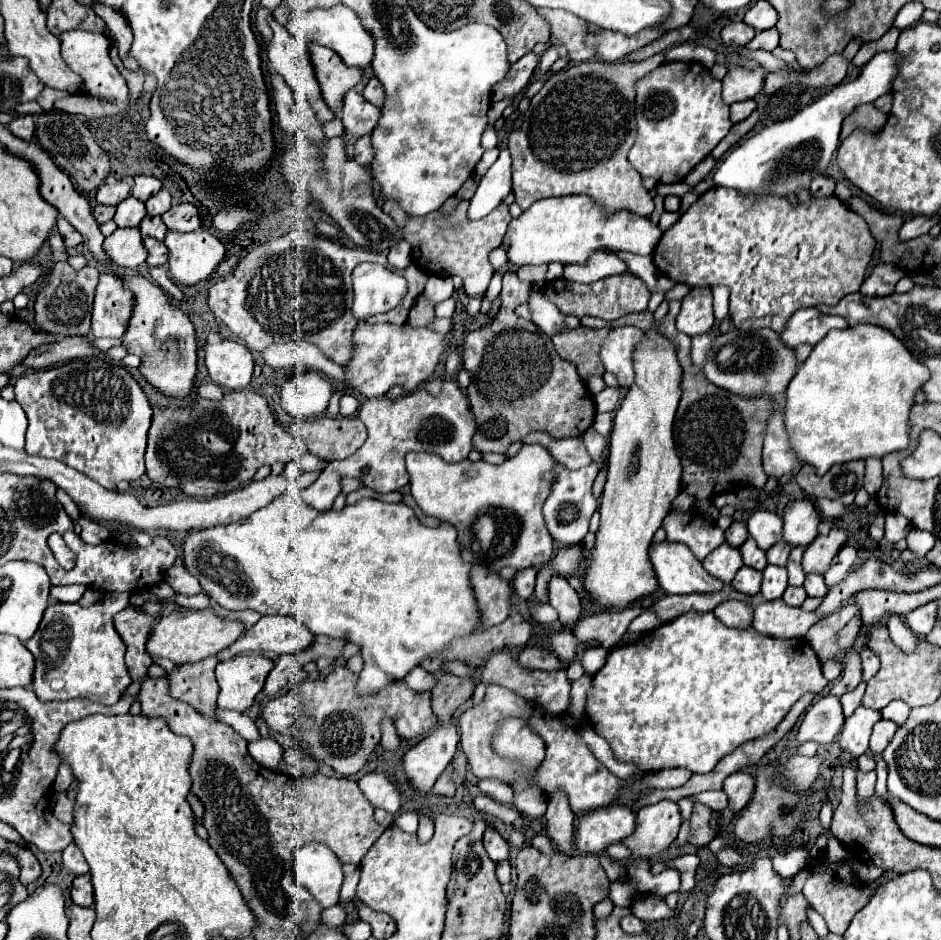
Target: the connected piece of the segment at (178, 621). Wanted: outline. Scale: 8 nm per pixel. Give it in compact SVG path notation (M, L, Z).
M179 609L169 615L163 615L159 619L159 623L155 625L155 629L151 631L151 635L147 639L145 649L147 649L149 657L165 657L165 659L175 661L177 665L195 663L195 661L211 657L211 655L219 653L221 649L229 647L233 641L239 639L239 635L243 631L245 631L245 627L241 623L221 619L211 609L203 609L203 611Z

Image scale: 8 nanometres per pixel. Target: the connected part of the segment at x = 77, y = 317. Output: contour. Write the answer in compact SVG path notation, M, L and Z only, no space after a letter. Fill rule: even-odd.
M55 263L51 269L49 285L37 293L33 305L37 327L53 335L87 335L91 329L91 305L97 281L99 269L93 265L85 265L77 271L69 267L69 263Z

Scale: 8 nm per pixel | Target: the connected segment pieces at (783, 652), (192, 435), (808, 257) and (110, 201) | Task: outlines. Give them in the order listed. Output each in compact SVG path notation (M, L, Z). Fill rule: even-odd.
M689 611L653 631L643 633L643 637L635 643L629 645L617 645L609 651L607 663L595 673L593 677L593 689L587 695L587 705L585 711L595 727L595 731L605 737L615 753L615 757L619 761L629 761L635 763L637 769L641 773L645 771L659 771L659 769L669 769L669 767L685 767L693 773L707 773L711 771L717 761L729 753L733 753L739 745L743 745L745 741L753 741L759 737L765 737L767 733L773 733L777 729L777 725L785 719L785 715L789 713L789 709L807 693L819 695L827 685L827 679L821 673L821 663L815 657L811 645L807 645L805 639L775 639L775 637L767 637L761 633L755 633L755 629L731 629L725 627L713 611L707 613L697 613L697 611Z
M243 389L243 391L225 393L221 401L209 401L197 397L183 407L169 405L163 409L155 409L153 423L149 429L145 461L147 461L147 475L151 481L157 481L159 485L165 487L177 487L197 499L209 499L249 485L255 471L263 465L275 465L277 461L289 463L291 459L297 459L303 453L307 453L307 445L275 425L267 399L253 389Z
M713 187L693 203L681 219L671 225L653 251L653 261L671 281L695 287L723 285L731 291L729 315L737 329L749 331L771 327L781 333L787 319L805 307L837 305L841 297L859 291L867 265L875 251L875 239L857 213L853 213L835 195L791 205L787 199L769 197L765 201L747 201L735 189Z
M105 183L97 191L97 203L103 205L117 205L129 195L131 187L127 183Z

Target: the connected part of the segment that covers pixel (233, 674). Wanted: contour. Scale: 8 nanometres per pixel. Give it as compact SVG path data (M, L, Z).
M237 655L219 663L215 669L215 677L221 687L217 705L221 709L243 713L253 705L273 667L275 663L261 655Z

